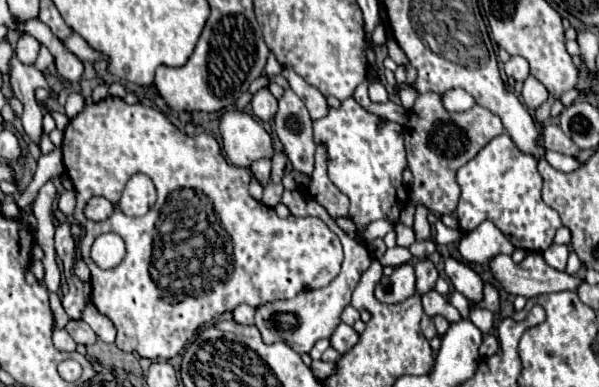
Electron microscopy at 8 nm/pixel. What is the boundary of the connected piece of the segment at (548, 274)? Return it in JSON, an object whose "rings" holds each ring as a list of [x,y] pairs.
{"rings":[[[500,254],[490,260],[488,268],[506,292],[524,298],[548,292],[576,290],[580,284],[580,278],[550,268],[540,254],[528,254],[520,264],[512,262],[510,256]]]}

